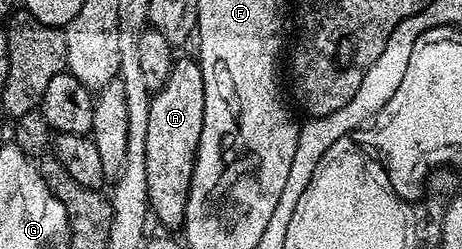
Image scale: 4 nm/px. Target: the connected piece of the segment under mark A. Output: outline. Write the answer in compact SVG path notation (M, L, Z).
M175 58L168 81L153 92L148 109L148 169L149 214L166 227L181 228L186 221L188 193L200 145L200 129L204 125L204 73L197 58Z

